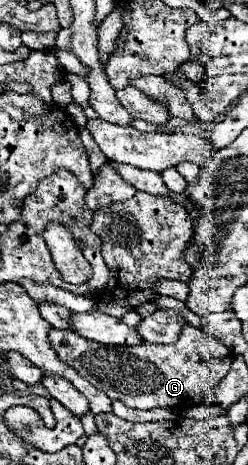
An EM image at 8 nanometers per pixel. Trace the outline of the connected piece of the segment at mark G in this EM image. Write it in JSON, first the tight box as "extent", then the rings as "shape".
{"extent":[48,324,232,410],"shape":[[[186,324],[182,328],[182,334],[176,344],[138,344],[138,346],[104,346],[96,344],[92,340],[82,338],[80,334],[72,330],[56,330],[52,328],[48,332],[48,340],[52,340],[52,348],[56,350],[58,358],[72,366],[82,378],[86,378],[92,386],[96,386],[100,392],[104,392],[112,400],[120,400],[122,404],[138,410],[152,410],[152,408],[190,408],[196,406],[196,400],[204,400],[204,394],[210,394],[218,382],[228,374],[232,352],[230,348],[224,348],[224,344],[208,334],[204,334],[200,328],[194,328]]]}

